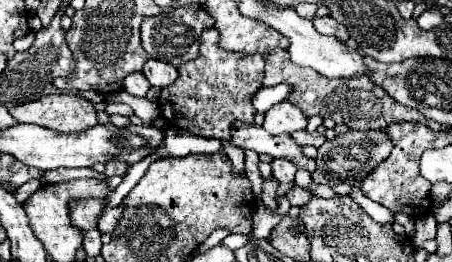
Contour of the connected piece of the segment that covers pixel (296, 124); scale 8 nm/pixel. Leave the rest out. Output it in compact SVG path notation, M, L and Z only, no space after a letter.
M286 101L286 103L278 103L278 107L272 107L266 113L266 121L262 127L270 131L270 135L280 135L280 133L292 135L294 131L304 131L306 125L308 119L302 115L302 111L298 111L298 107Z

